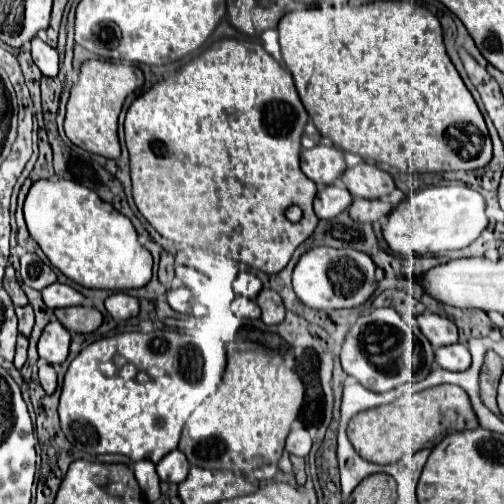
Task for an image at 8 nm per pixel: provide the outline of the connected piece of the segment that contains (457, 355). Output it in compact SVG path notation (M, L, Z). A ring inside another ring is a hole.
M454 344L454 346L444 346L436 350L436 362L444 370L452 372L464 372L472 364L472 356L464 344Z

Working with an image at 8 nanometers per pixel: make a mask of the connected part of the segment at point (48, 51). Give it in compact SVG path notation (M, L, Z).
M40 38L32 40L32 58L34 64L40 68L42 76L46 78L58 76L58 52L48 44L44 44Z

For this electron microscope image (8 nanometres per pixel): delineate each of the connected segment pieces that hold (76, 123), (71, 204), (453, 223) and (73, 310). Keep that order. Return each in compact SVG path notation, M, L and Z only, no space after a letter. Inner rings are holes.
M88 60L80 68L78 84L72 86L68 106L66 106L66 120L64 132L68 140L92 154L100 154L104 158L118 158L120 156L120 142L118 142L118 114L128 94L144 84L144 74L134 64L122 62L108 62L108 60Z
M62 178L34 182L24 202L24 218L50 264L84 288L132 290L144 288L152 278L152 254L138 242L130 218L78 182Z
M432 186L408 196L396 206L382 226L388 246L402 256L438 254L470 246L488 226L486 202L480 192L468 186Z
M70 306L70 308L58 308L56 318L62 322L66 330L90 334L102 324L102 314L92 306Z

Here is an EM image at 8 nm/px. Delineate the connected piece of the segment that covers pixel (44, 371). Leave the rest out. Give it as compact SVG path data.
M40 362L38 368L40 368L40 384L42 384L44 392L48 396L54 394L54 390L56 390L56 372L54 372L54 368L46 362Z

